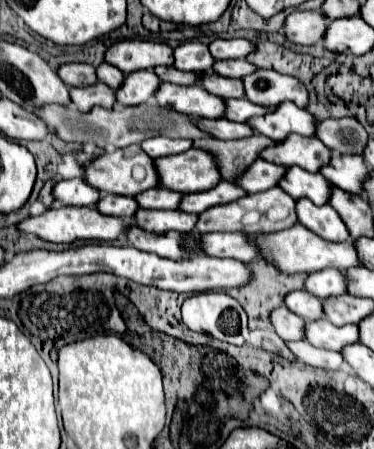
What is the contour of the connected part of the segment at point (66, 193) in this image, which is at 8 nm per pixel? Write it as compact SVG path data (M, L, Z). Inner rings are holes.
M83 177L55 183L53 195L55 195L55 199L65 201L67 205L87 205L87 207L97 205L97 201L101 197L101 193L95 191L95 187L91 187Z

